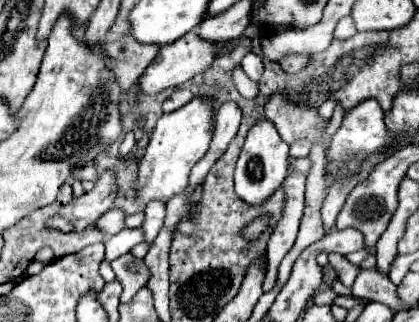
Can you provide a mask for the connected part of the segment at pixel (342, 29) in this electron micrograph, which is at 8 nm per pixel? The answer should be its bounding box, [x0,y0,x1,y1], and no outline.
[334,16,356,40]

